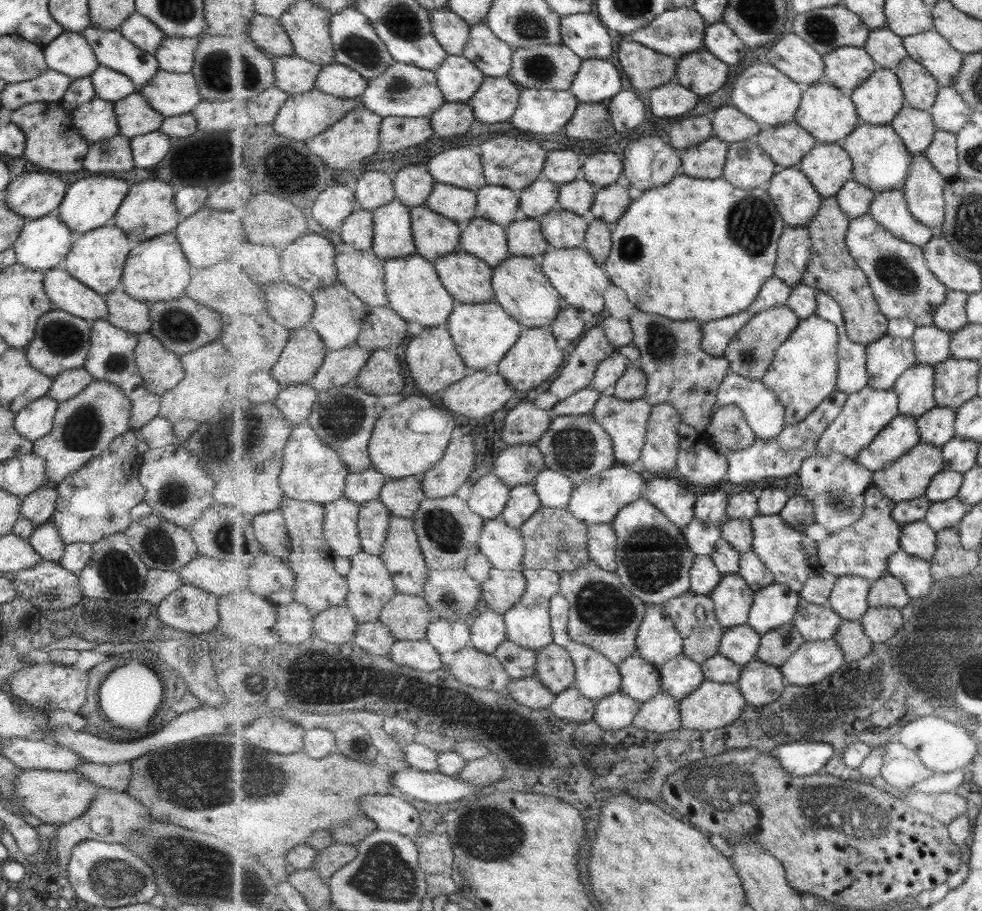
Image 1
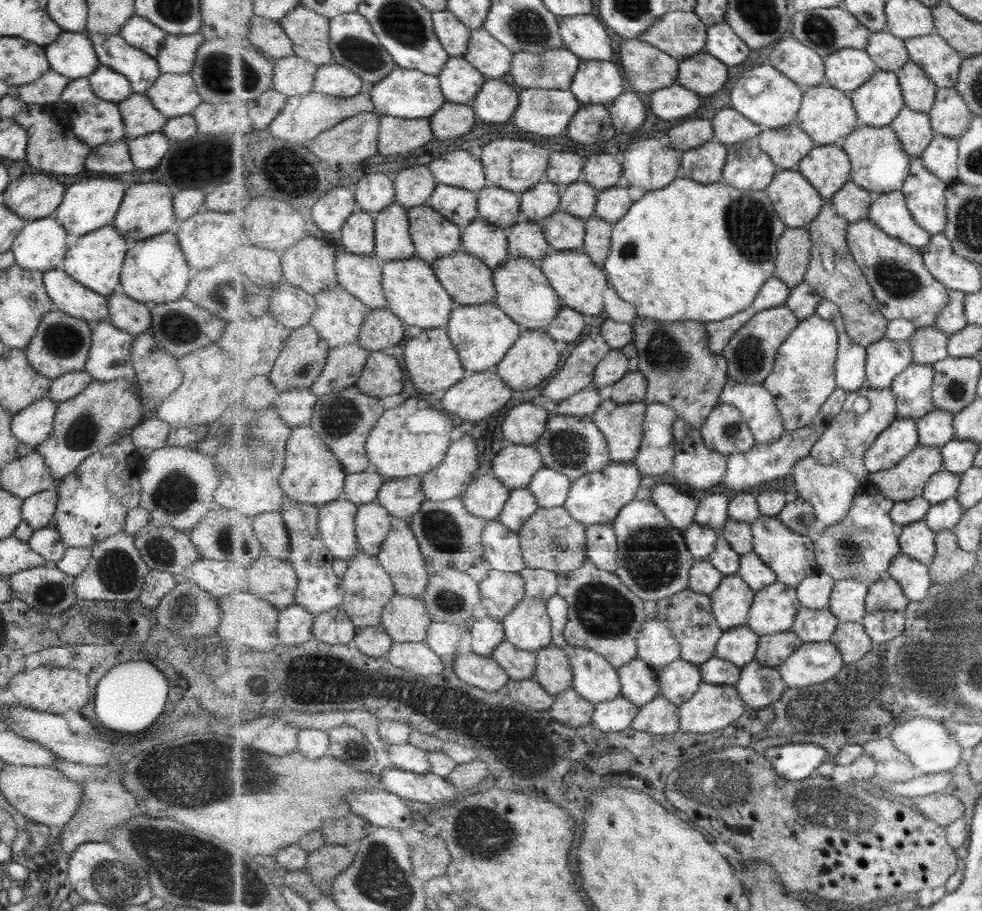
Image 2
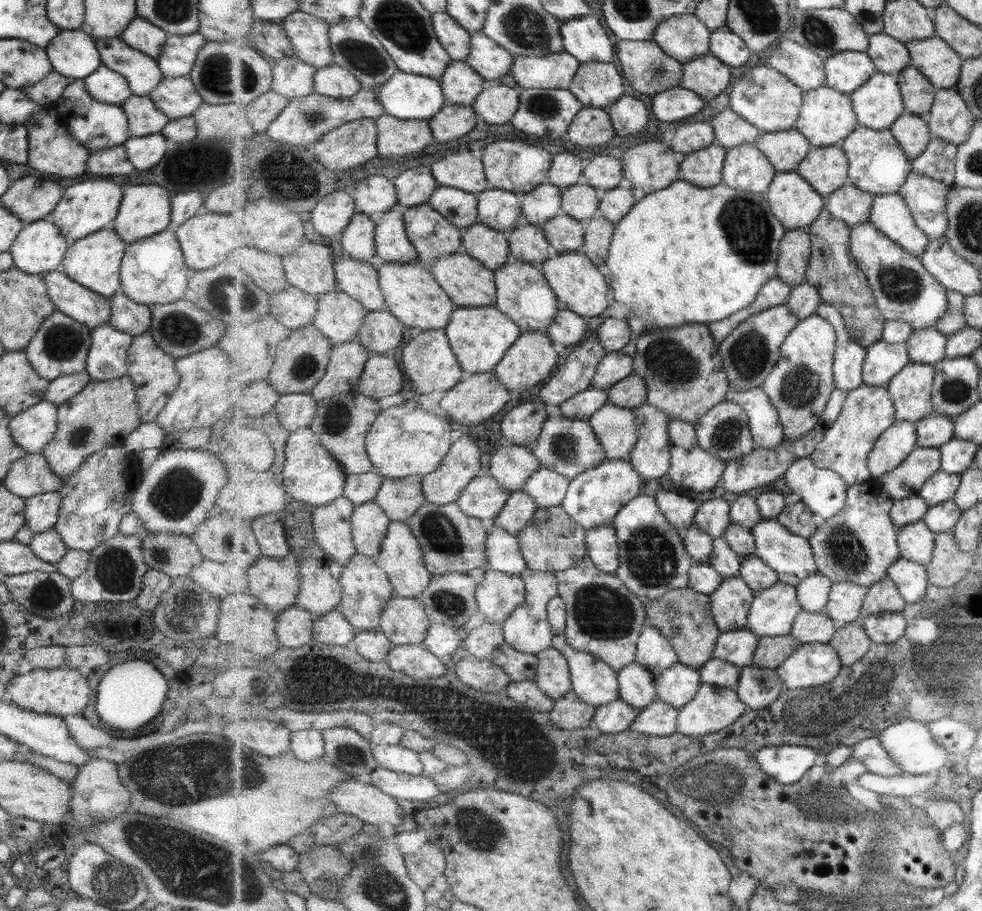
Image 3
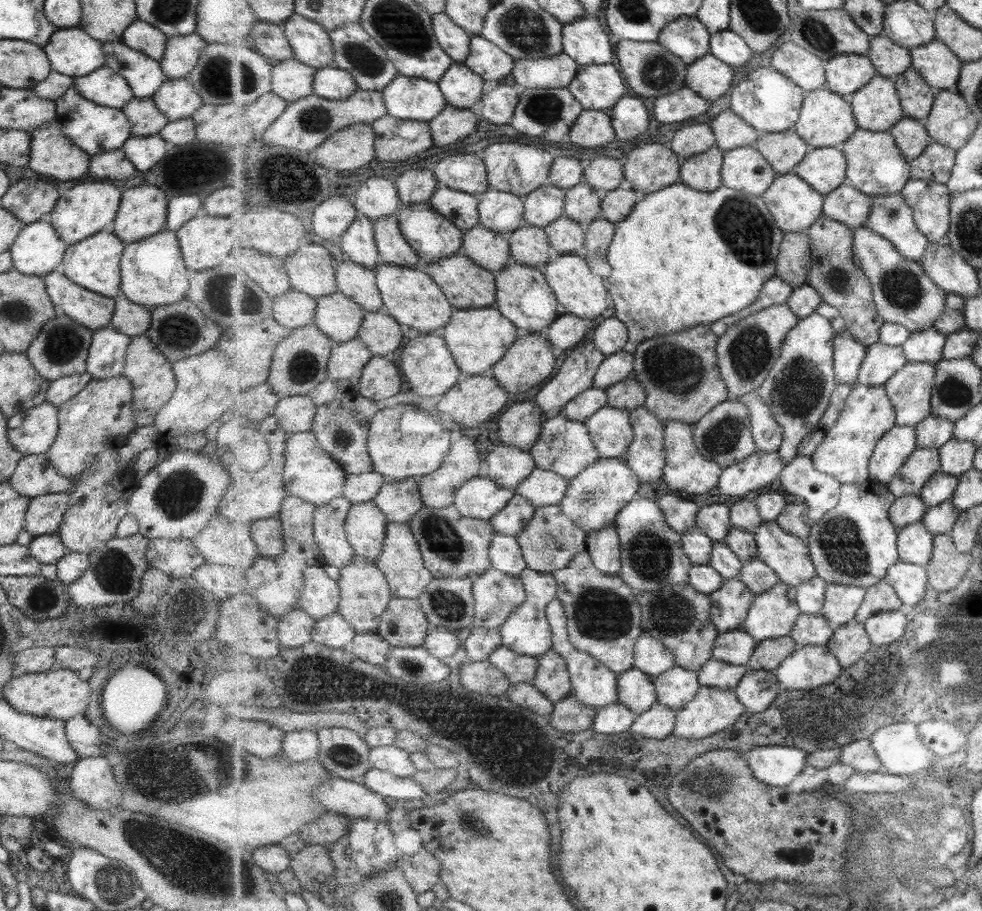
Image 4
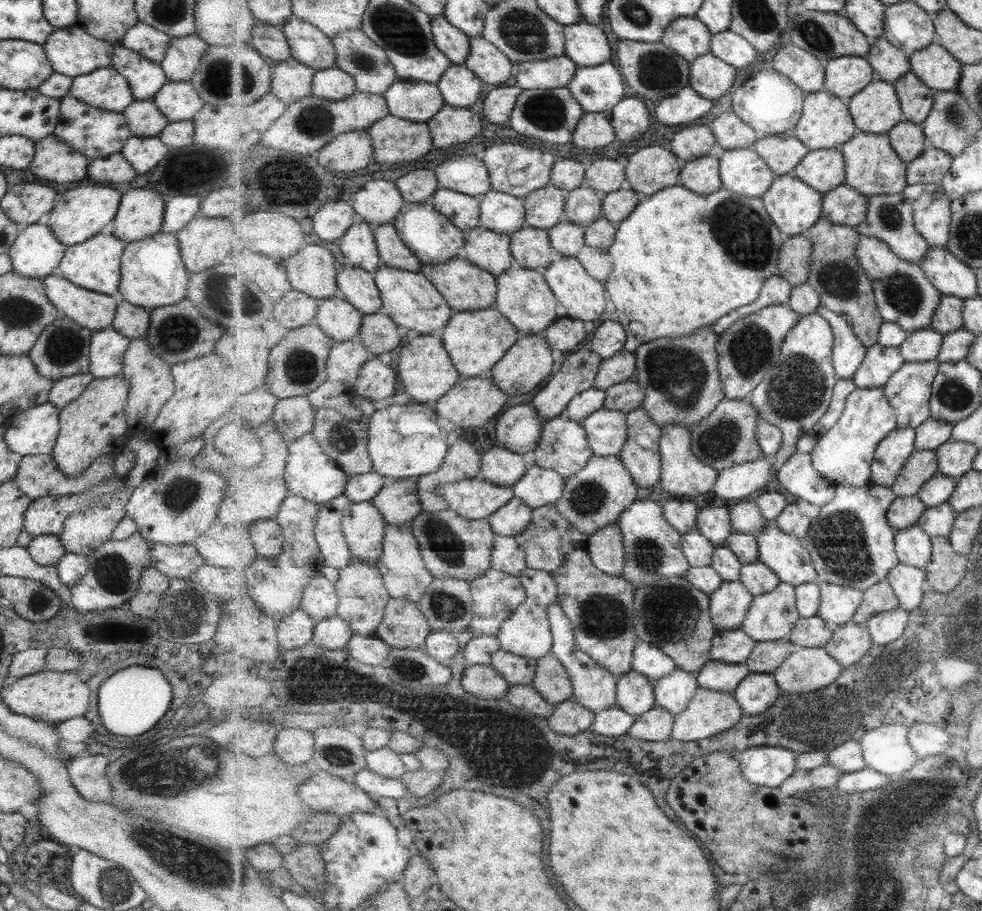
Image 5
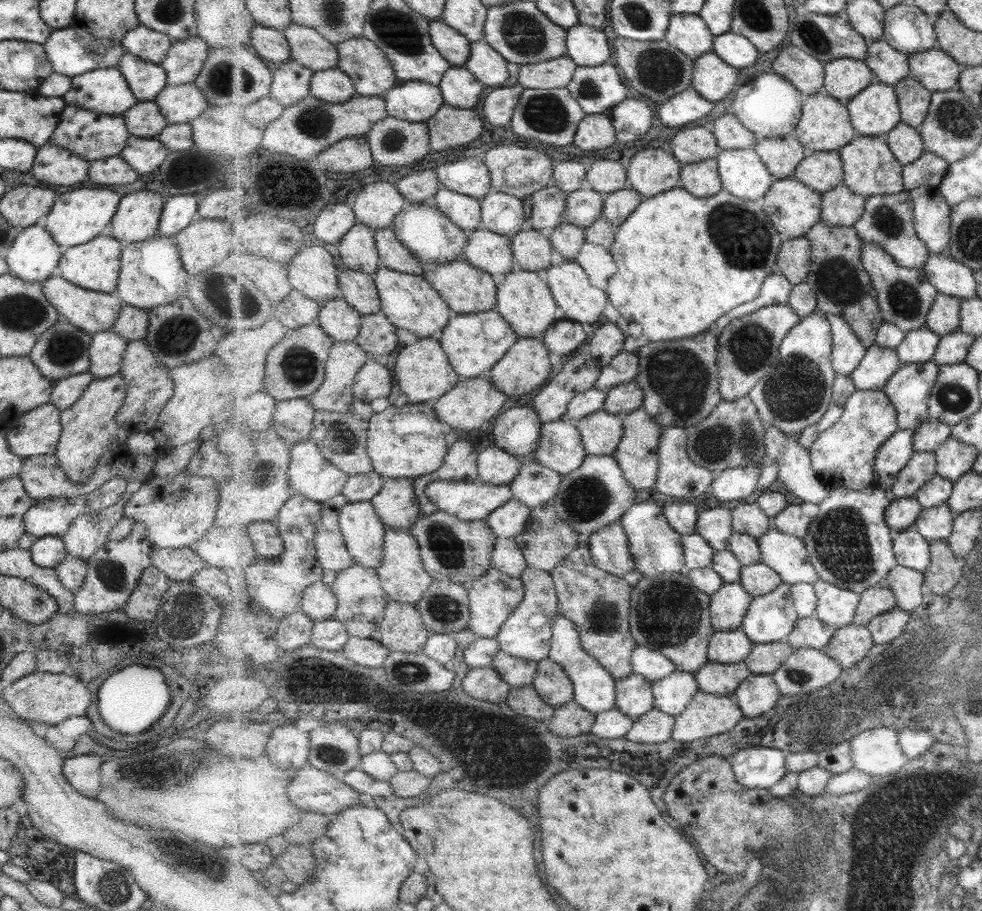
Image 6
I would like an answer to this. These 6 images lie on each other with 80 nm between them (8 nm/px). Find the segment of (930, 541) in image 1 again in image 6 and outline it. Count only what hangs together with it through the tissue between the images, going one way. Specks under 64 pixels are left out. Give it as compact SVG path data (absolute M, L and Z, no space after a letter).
M917 526L904 530L893 530L894 551L898 564L925 573L932 561L930 541L919 533Z

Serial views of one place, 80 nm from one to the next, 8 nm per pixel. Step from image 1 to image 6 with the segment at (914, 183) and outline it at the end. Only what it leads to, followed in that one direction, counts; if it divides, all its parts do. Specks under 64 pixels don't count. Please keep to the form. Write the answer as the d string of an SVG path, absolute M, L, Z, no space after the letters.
M920 186L909 190L914 203L914 225L919 238L930 252L937 254L949 249L952 208L937 187Z

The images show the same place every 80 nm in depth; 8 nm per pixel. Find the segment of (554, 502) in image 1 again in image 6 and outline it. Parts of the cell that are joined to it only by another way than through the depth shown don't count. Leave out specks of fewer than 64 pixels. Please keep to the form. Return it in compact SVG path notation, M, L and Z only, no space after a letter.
M534 459L523 462L521 472L511 484L514 498L533 508L552 502L562 484L562 473Z

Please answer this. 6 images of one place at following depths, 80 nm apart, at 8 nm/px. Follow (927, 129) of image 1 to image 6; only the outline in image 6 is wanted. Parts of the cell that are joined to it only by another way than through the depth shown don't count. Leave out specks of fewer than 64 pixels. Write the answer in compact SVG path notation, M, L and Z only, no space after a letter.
M906 122L899 123L888 133L887 141L894 155L903 165L915 162L927 150L922 133Z

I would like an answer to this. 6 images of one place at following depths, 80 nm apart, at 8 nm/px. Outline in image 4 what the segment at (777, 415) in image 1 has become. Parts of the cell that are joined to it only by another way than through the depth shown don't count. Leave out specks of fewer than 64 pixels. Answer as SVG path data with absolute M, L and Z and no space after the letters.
M759 390L750 395L753 399L745 404L751 412L752 432L758 451L767 453L779 451L784 437L783 428L773 419L773 411L761 399Z

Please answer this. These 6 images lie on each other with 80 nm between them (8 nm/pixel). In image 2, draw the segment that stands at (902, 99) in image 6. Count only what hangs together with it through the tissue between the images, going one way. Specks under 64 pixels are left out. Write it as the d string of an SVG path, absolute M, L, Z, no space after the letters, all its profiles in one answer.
M910 60L896 75L902 85L906 106L928 113L934 107L940 87L931 80L922 65Z

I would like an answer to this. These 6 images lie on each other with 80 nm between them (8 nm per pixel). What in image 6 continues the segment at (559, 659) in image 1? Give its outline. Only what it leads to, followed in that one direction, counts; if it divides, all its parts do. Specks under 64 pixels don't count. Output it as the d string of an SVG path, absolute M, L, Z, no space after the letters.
M550 657L538 661L538 676L533 687L547 704L555 707L574 700L574 682L566 669Z

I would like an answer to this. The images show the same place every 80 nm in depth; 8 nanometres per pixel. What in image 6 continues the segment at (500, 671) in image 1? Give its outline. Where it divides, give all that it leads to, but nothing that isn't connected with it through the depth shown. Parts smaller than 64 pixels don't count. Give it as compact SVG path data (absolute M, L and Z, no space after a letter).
M493 666L472 668L464 678L463 686L477 700L501 703L507 702L512 689L512 686L501 678Z

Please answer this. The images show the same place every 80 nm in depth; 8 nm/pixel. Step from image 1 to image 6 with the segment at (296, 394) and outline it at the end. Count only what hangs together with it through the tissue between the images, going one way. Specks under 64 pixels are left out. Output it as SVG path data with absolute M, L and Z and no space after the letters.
M308 398L279 401L273 426L293 446L312 436L315 416L316 409Z

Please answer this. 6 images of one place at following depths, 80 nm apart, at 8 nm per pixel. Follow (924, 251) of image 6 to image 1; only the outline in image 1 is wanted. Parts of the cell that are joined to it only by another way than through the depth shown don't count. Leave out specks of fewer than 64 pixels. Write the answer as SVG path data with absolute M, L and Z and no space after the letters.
M904 189L877 193L869 213L889 232L911 244L924 247L937 232L911 214Z

